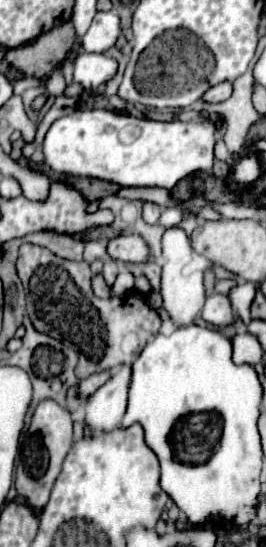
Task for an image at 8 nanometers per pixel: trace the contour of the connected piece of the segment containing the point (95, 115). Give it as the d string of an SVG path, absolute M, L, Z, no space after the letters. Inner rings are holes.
M82 110L58 118L42 144L44 166L49 170L52 181L63 181L65 176L92 176L120 186L158 186L172 190L182 178L194 176L198 172L212 172L214 164L214 142L216 142L216 124L210 118L194 122L158 122L136 118L130 114L118 114L114 110Z

